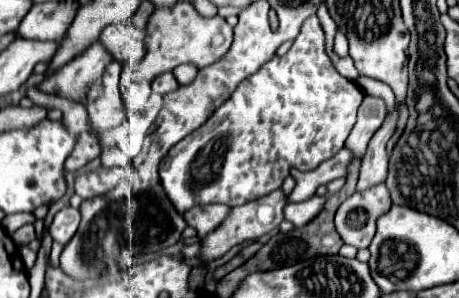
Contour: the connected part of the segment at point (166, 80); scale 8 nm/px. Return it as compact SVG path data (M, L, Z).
M166 72L162 76L158 76L154 82L152 82L152 90L158 92L158 94L168 94L168 92L174 92L178 88L178 80L174 78L172 72Z

